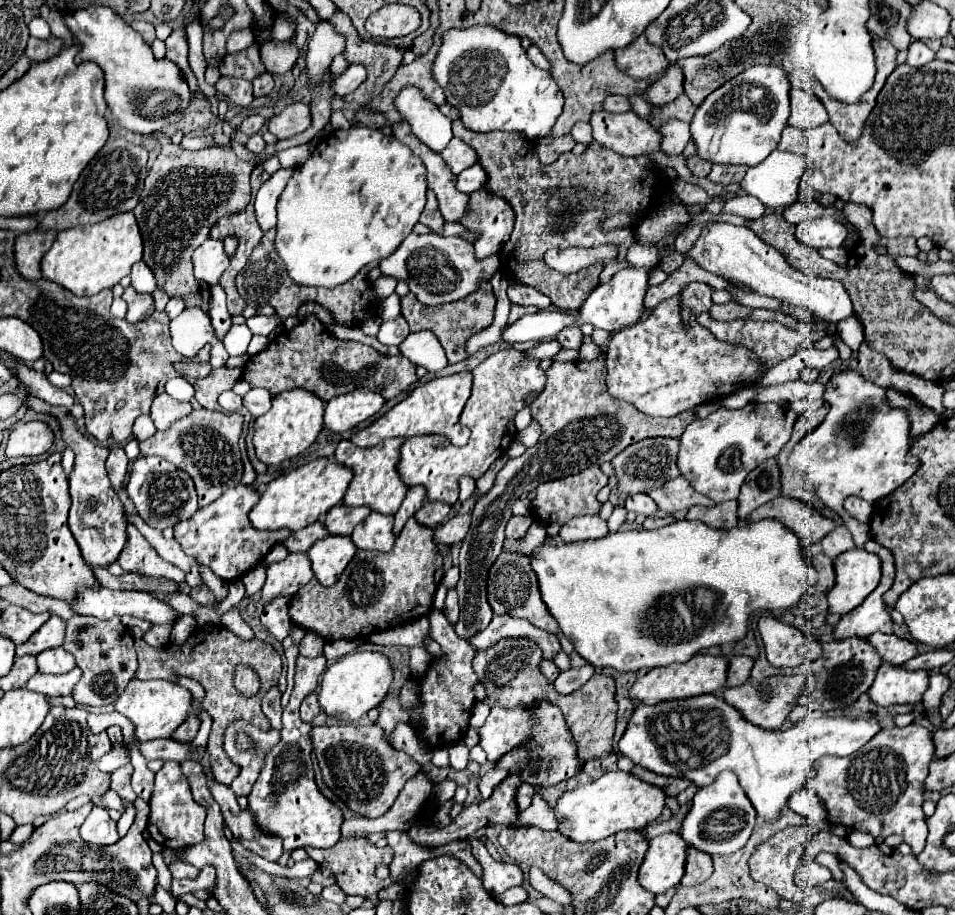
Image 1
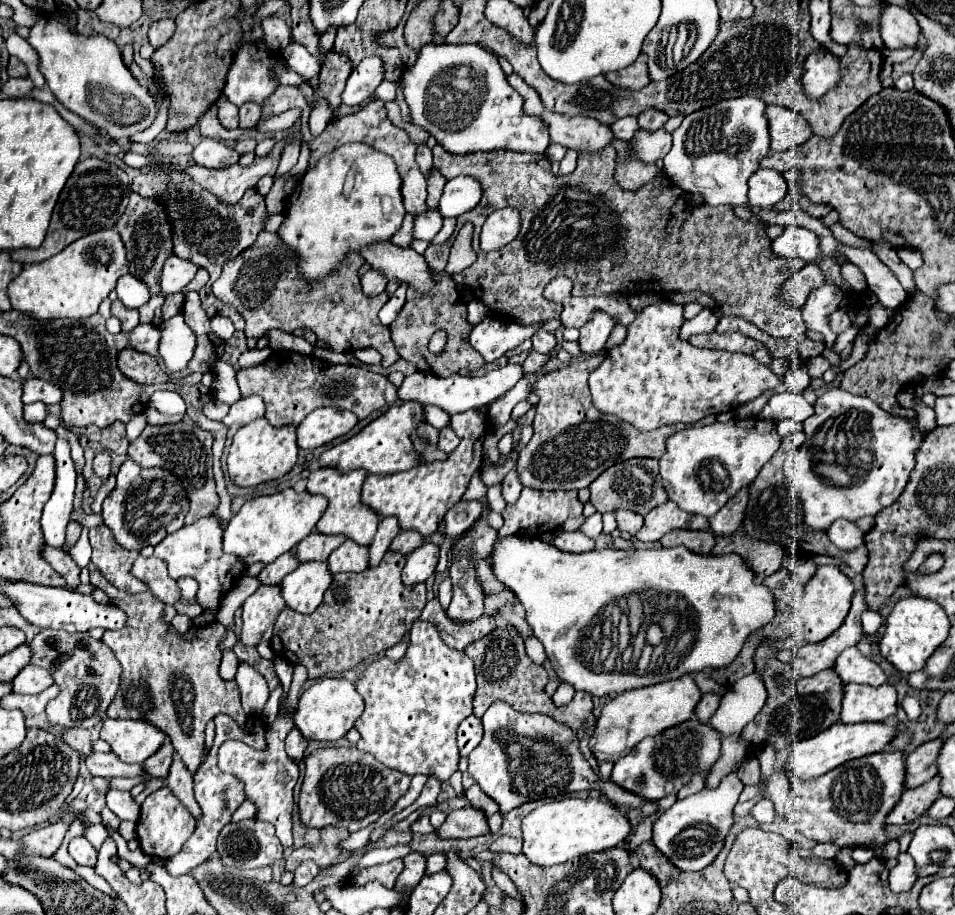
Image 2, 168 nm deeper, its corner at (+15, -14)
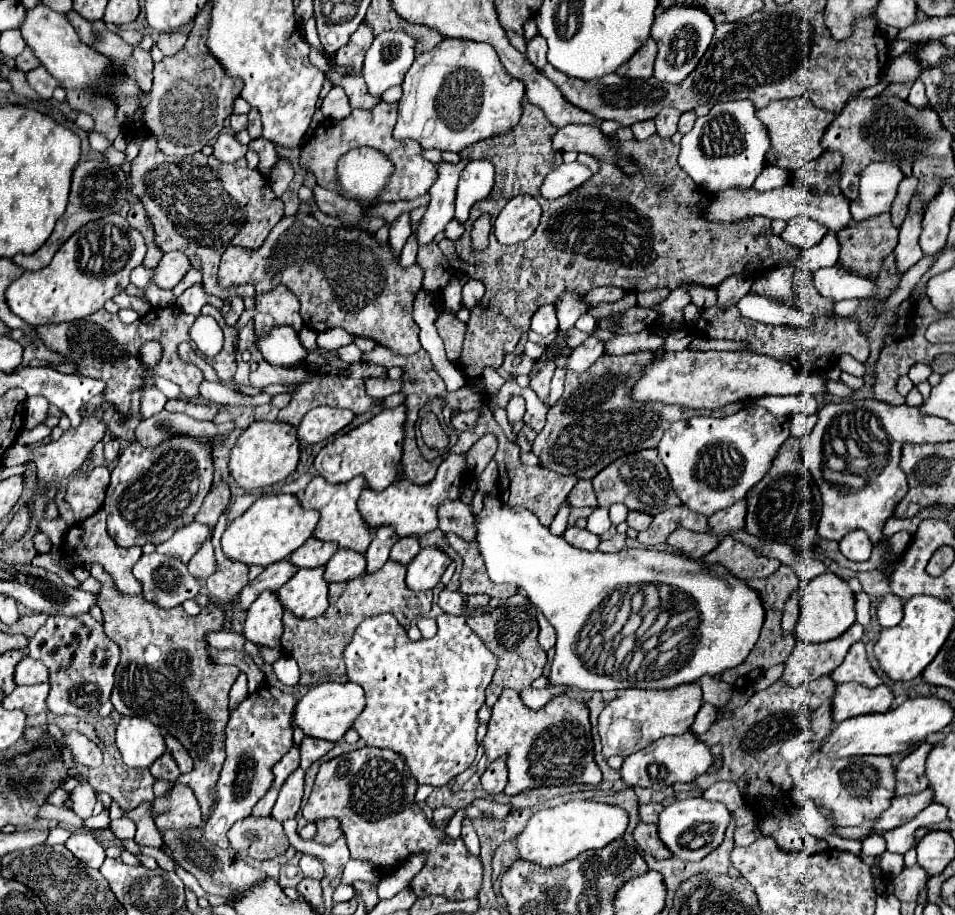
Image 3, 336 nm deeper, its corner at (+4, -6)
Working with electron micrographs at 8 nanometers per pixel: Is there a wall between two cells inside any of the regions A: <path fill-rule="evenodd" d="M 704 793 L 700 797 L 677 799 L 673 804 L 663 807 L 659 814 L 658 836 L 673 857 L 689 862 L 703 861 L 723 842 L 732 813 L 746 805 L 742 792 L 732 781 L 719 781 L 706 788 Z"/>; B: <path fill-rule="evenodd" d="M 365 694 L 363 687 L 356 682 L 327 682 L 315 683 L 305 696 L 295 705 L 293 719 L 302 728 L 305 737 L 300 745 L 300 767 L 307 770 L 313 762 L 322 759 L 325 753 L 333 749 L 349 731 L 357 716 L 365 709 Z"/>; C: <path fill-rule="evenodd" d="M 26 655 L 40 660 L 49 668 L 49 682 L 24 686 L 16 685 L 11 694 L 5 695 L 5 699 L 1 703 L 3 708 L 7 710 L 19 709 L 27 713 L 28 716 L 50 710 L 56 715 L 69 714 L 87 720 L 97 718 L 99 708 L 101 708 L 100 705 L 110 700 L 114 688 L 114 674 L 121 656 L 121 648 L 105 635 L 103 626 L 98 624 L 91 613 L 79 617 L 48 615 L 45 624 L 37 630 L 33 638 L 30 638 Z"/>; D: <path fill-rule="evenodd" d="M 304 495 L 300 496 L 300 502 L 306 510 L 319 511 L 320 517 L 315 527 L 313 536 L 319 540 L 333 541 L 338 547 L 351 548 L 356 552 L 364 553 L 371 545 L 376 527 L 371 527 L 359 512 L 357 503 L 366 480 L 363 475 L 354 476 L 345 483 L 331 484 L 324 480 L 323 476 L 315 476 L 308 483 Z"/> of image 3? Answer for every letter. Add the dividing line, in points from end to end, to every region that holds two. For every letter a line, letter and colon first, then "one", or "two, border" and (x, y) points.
A: two, border (704, 795), (706, 799), (720, 801), (732, 812)
B: two, border (305, 736), (311, 735), (315, 738), (328, 739), (334, 743)
C: two, border (49, 681), (50, 689), (46, 697), (48, 709)
D: one

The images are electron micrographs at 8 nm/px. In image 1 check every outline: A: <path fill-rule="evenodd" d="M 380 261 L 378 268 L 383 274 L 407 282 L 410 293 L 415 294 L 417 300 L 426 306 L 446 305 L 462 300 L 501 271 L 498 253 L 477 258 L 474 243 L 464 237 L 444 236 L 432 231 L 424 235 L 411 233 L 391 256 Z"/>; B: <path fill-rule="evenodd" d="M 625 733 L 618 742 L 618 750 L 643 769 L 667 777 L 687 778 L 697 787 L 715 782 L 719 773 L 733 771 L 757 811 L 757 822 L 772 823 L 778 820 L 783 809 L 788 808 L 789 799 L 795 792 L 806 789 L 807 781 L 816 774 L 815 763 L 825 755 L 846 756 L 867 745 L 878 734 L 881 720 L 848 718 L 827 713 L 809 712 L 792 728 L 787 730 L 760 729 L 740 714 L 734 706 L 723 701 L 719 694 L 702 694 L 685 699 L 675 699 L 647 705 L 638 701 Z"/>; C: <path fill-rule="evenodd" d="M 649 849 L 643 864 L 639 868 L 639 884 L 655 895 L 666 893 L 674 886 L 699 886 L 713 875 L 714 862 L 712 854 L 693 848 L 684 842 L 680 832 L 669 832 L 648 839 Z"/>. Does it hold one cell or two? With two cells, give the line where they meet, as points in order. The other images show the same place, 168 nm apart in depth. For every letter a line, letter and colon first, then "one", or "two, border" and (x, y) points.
A: one
B: one
C: two, border (691, 847), (687, 851), (684, 873), (680, 884)

